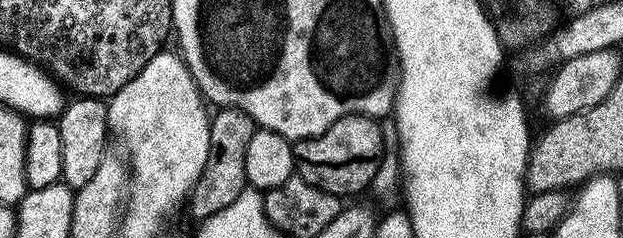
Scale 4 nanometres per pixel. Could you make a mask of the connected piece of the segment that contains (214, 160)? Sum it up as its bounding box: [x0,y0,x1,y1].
[189,107,256,219]

